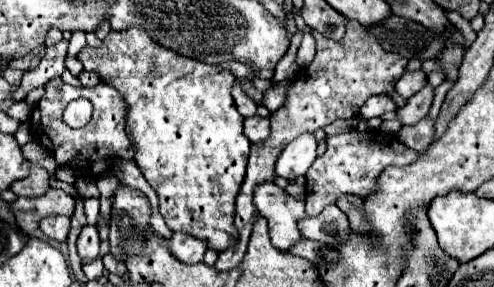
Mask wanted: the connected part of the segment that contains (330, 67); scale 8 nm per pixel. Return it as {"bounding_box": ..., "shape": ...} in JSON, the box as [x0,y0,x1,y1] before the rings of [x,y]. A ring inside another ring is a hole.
{"bounding_box":[214,21,408,271],"shape":[[[350,21],[346,25],[346,35],[340,41],[332,41],[332,39],[320,35],[318,31],[312,31],[312,35],[316,39],[316,57],[314,57],[314,61],[306,69],[302,69],[298,73],[298,79],[294,79],[290,83],[282,107],[278,111],[270,113],[270,121],[272,121],[270,137],[266,141],[252,143],[246,179],[244,179],[242,191],[240,191],[240,195],[236,199],[234,225],[240,231],[240,239],[238,239],[234,249],[224,251],[224,253],[218,255],[218,259],[214,263],[216,271],[230,271],[230,269],[234,269],[234,267],[238,267],[242,263],[246,247],[248,247],[248,239],[252,235],[252,225],[254,225],[254,221],[258,217],[256,207],[252,203],[254,187],[260,185],[260,183],[276,179],[274,165],[276,165],[278,155],[284,151],[284,147],[292,139],[296,139],[298,135],[314,133],[316,129],[322,129],[322,127],[326,127],[328,123],[332,123],[336,119],[354,119],[354,117],[358,117],[360,107],[366,103],[368,97],[392,91],[396,79],[400,79],[400,75],[404,73],[404,67],[408,63],[408,59],[404,59],[400,55],[386,53],[366,33],[366,29],[358,21]]]}

